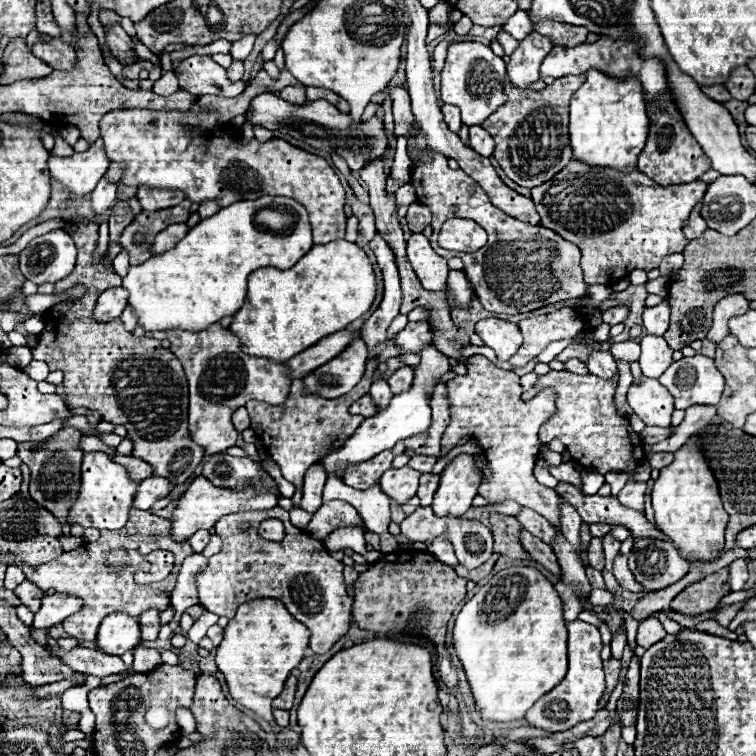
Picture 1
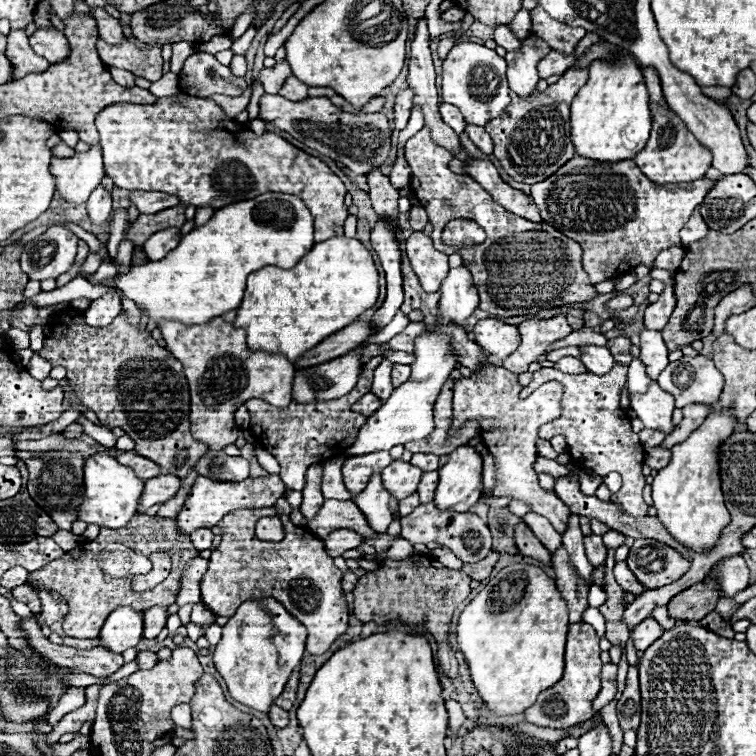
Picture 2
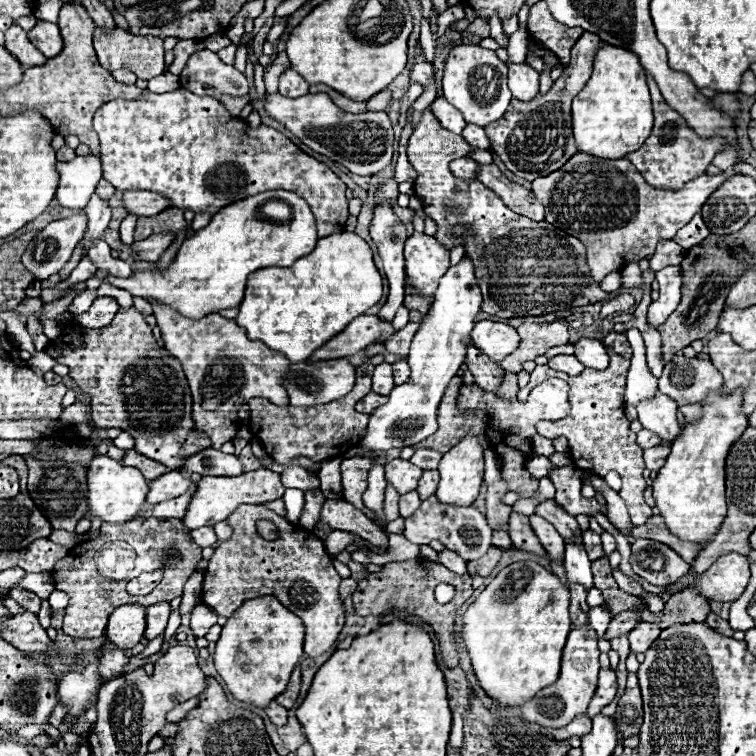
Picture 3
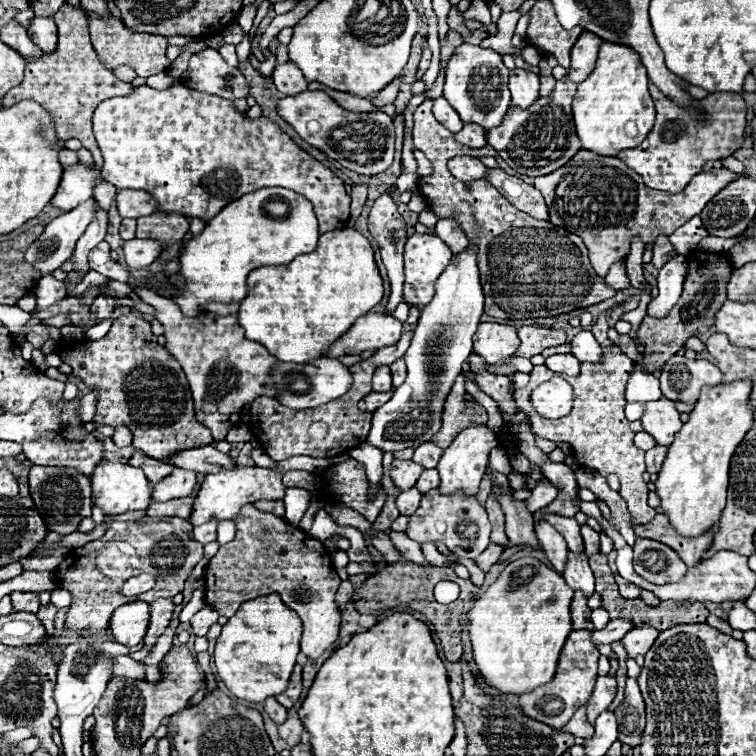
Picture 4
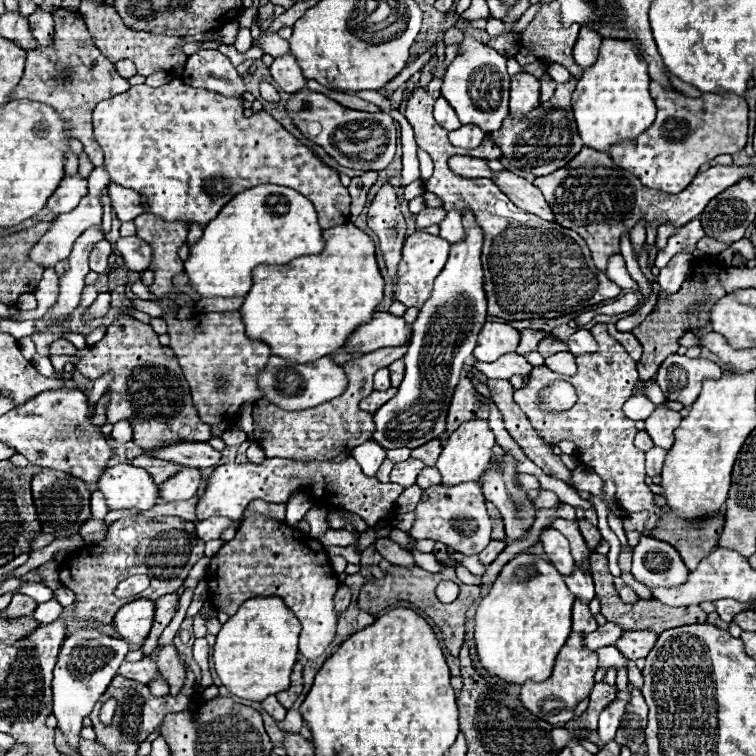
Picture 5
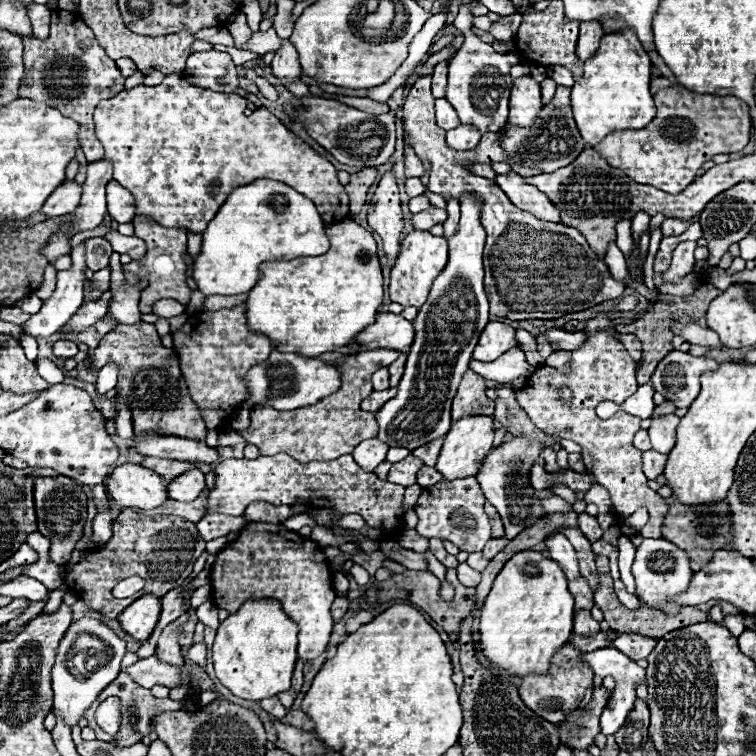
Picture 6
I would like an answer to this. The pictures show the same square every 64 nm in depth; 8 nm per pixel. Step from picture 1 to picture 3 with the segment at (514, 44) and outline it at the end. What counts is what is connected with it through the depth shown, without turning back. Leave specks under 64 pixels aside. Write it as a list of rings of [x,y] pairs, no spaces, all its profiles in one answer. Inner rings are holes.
[[[497,13],[492,14],[492,18],[488,20],[490,22],[490,36],[494,38],[494,40],[498,40],[504,48],[508,46],[508,38],[504,36],[504,32],[502,32],[502,26],[500,26],[500,18]]]

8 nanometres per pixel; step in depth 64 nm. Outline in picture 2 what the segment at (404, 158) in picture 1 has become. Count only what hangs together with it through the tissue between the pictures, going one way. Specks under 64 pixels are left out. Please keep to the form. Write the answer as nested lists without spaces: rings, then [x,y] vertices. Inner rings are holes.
[[[418,106],[412,108],[412,114],[410,114],[410,122],[404,130],[400,130],[400,144],[404,144],[408,138],[412,138],[420,128],[424,126],[424,116],[422,116],[422,110]]]

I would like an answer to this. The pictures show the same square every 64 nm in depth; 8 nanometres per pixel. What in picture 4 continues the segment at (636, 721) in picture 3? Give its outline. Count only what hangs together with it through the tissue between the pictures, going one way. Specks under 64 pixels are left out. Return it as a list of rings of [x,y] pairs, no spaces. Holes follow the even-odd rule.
[[[628,678],[626,698],[614,712],[618,718],[618,730],[620,730],[618,740],[622,744],[630,744],[632,748],[638,746],[642,740],[642,730],[646,726],[646,708],[644,708],[638,682],[634,678]]]

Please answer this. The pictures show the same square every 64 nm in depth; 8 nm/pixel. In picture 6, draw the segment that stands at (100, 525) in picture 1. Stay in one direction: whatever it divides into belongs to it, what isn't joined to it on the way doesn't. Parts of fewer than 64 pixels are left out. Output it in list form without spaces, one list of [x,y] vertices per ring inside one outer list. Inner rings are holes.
[[[122,464],[106,480],[110,500],[122,508],[152,510],[168,500],[166,480],[140,464]]]

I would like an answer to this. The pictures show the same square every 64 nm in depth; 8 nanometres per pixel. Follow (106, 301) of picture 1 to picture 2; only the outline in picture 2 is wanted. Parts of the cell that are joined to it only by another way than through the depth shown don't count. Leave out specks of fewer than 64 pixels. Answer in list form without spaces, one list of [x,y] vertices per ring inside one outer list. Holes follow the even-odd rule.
[[[106,294],[98,300],[94,300],[90,304],[90,308],[84,312],[84,320],[88,322],[88,326],[94,328],[104,328],[108,326],[118,314],[122,312],[122,304],[120,304],[120,296],[118,294]]]

